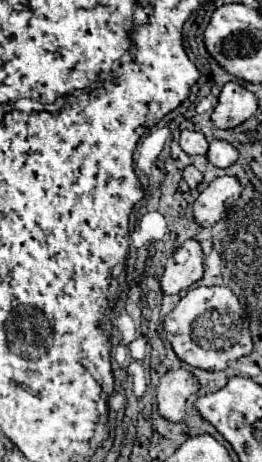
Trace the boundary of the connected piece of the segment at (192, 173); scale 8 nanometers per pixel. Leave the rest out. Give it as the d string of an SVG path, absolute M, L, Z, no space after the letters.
M188 165L186 169L184 169L184 173L182 173L182 181L184 181L184 185L186 185L186 189L196 189L198 187L198 183L202 181L202 173L194 167L194 165Z

